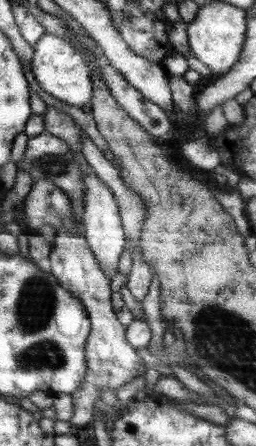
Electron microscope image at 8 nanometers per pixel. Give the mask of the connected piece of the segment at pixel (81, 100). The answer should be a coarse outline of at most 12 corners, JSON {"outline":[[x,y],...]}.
{"outline":[[44,32],[34,79],[78,109],[92,102],[90,66],[68,39]]}

